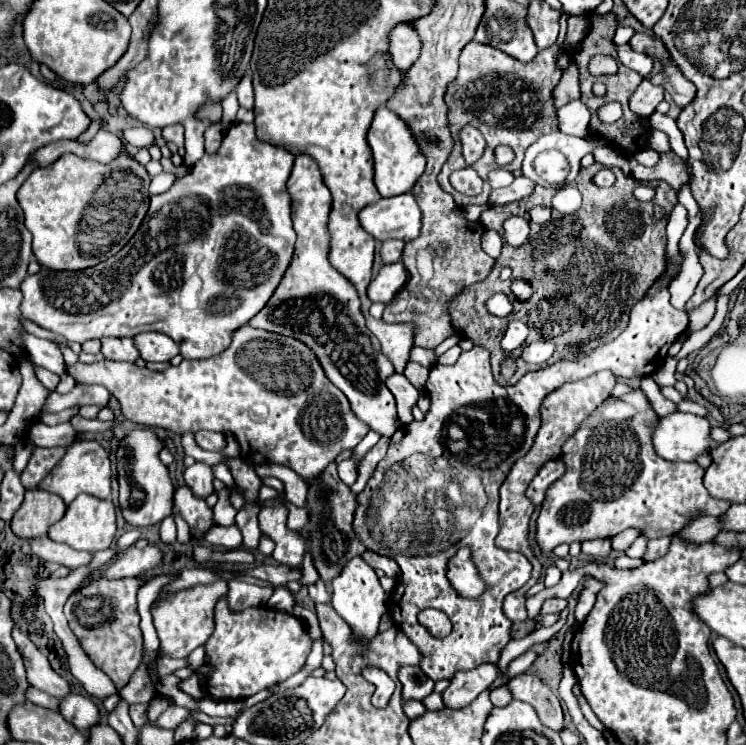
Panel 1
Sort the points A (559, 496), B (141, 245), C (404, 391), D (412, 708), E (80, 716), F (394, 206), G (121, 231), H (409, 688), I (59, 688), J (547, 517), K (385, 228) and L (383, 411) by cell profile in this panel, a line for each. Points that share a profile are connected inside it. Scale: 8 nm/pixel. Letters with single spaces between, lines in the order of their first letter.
A J
B
C
D
E
F K
G
H
I
L

